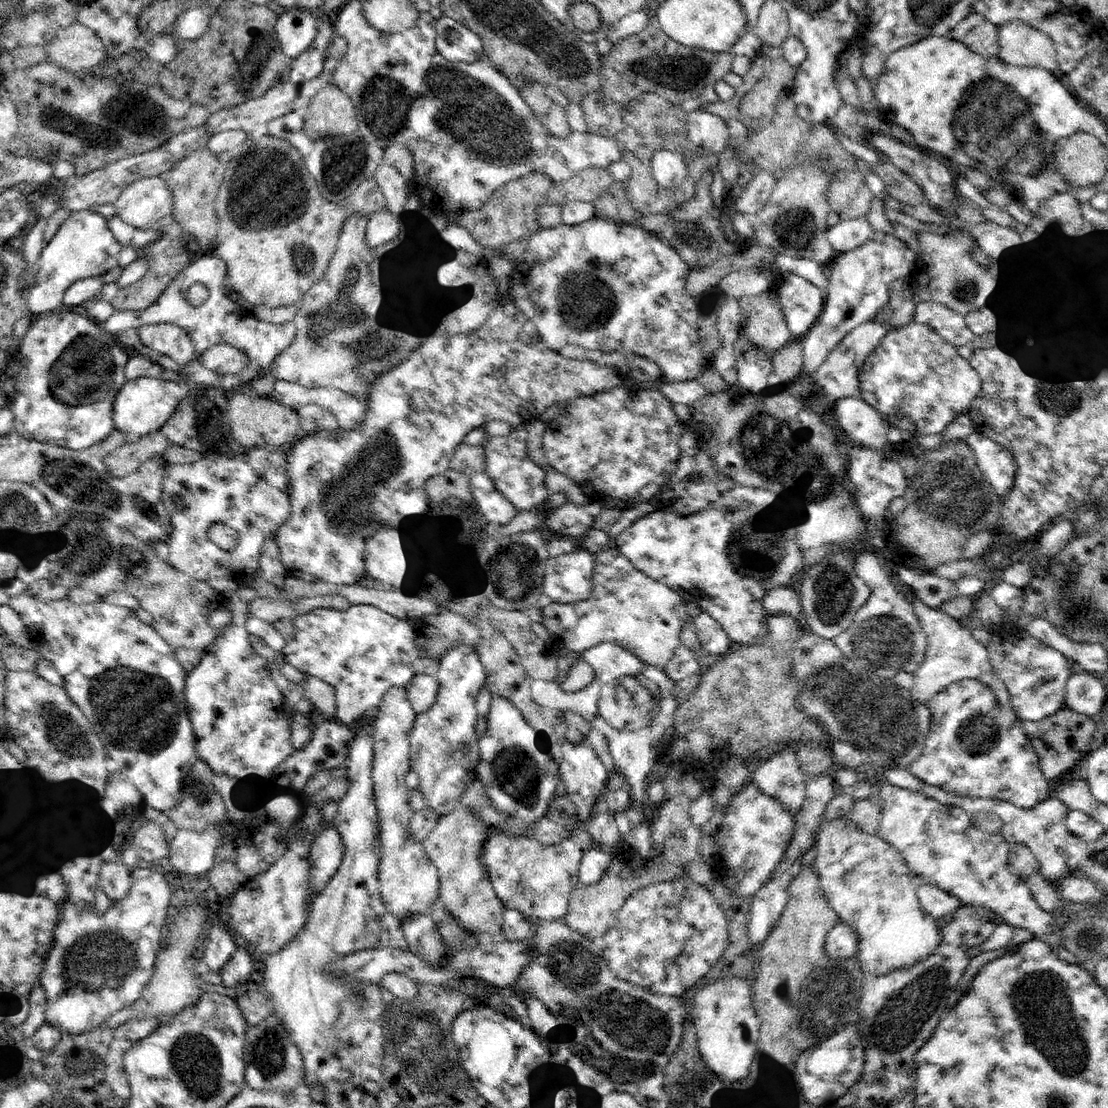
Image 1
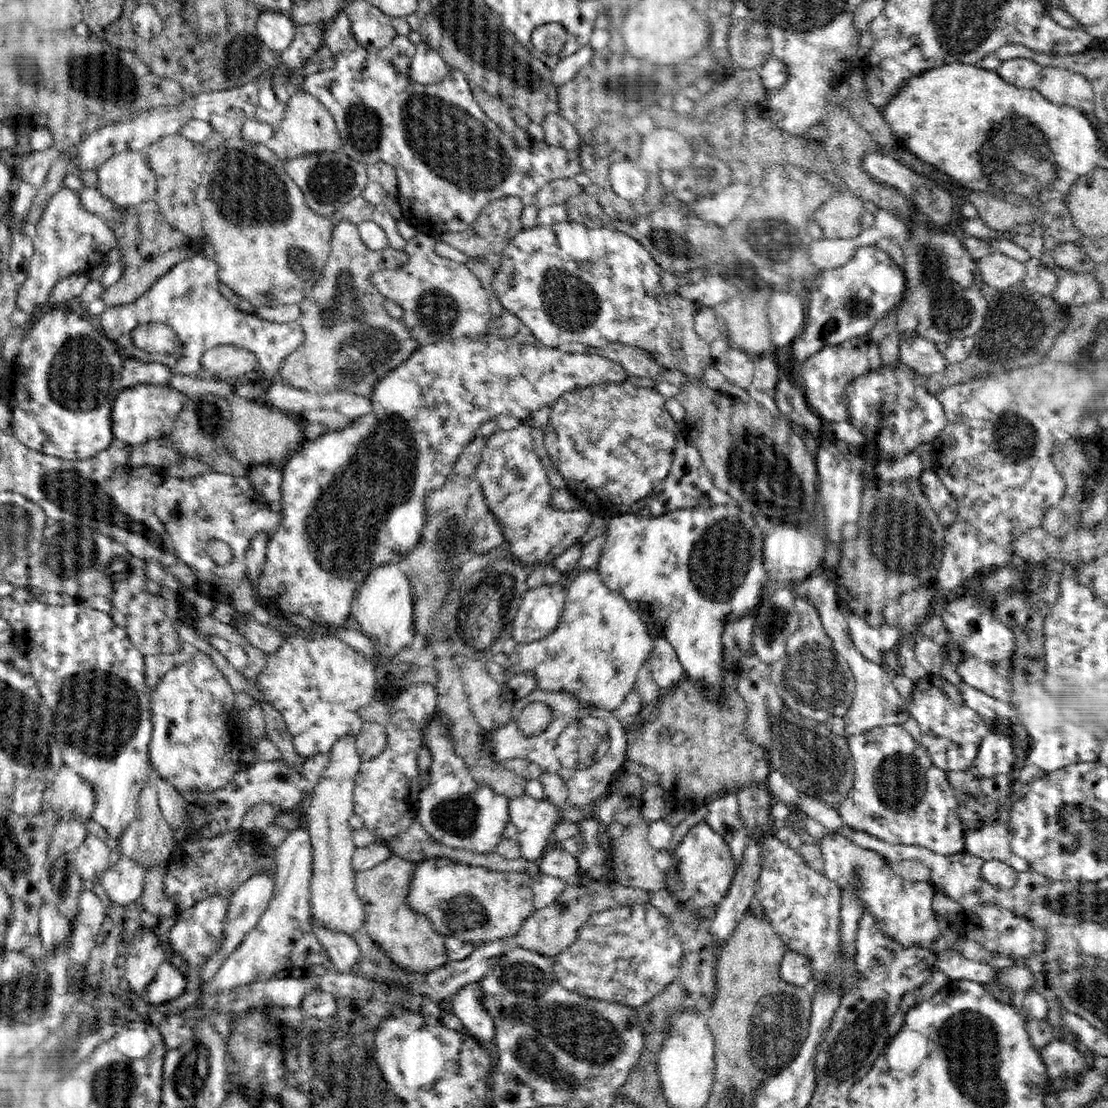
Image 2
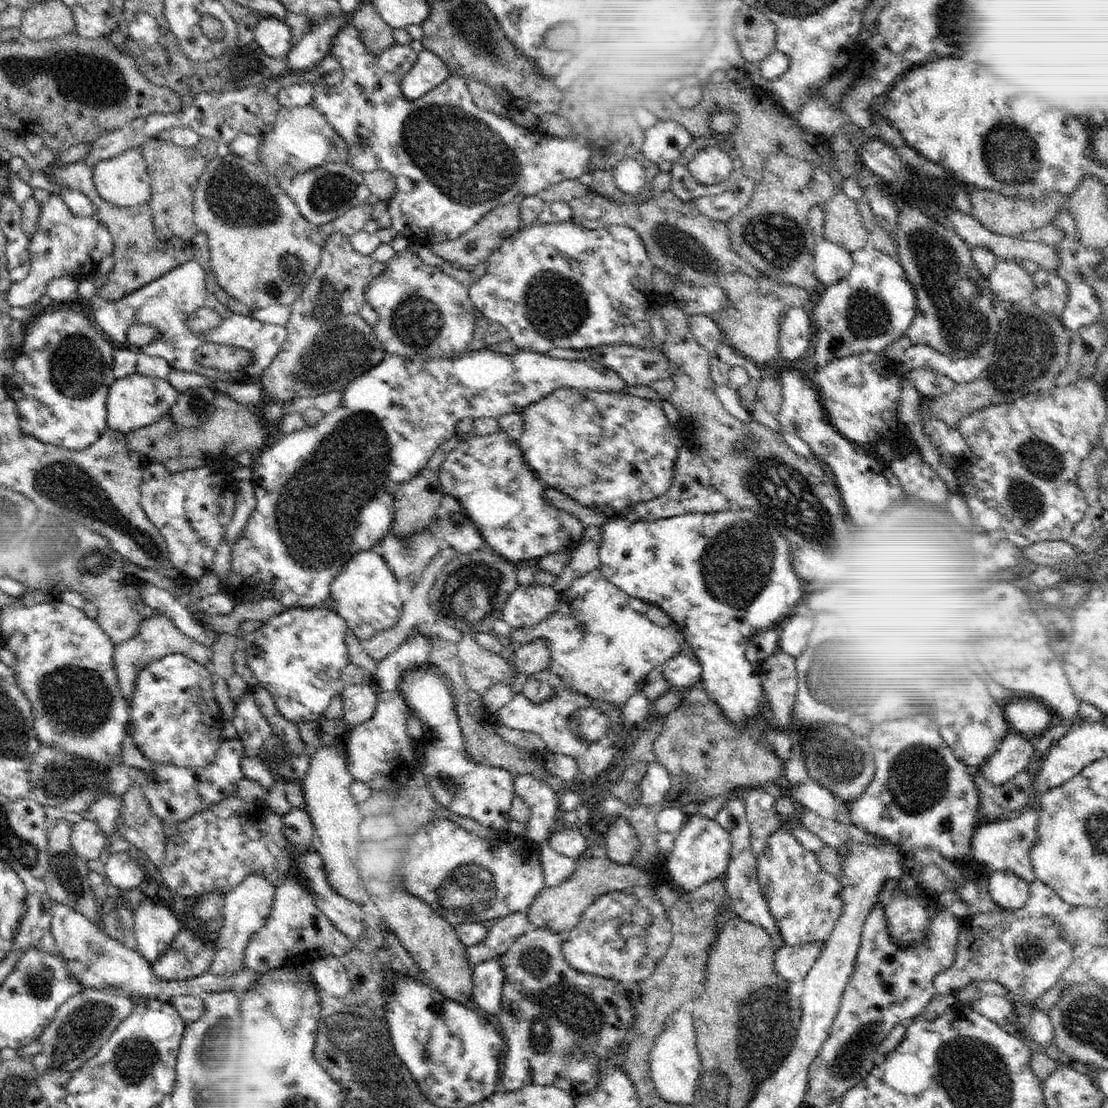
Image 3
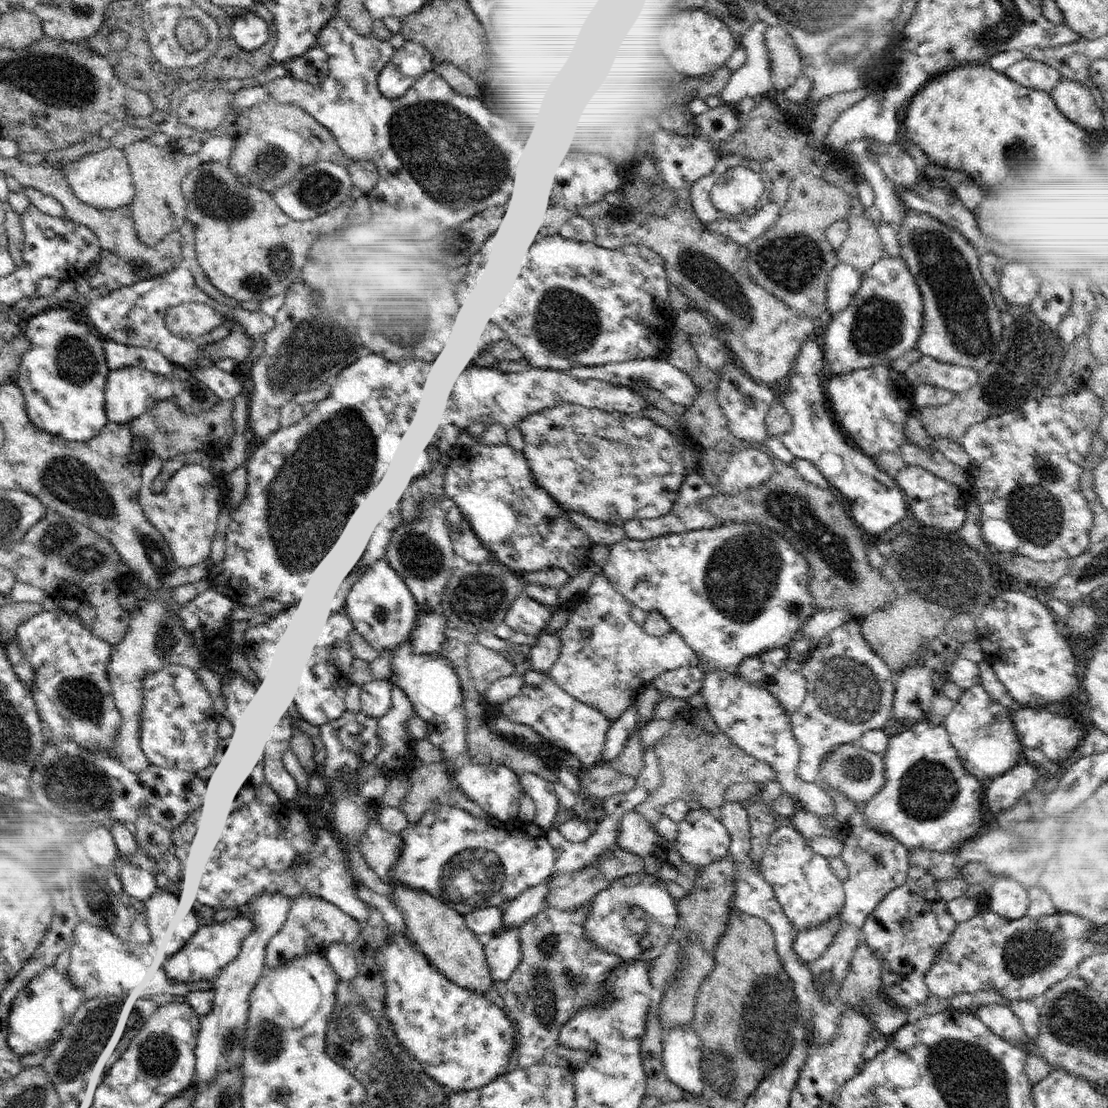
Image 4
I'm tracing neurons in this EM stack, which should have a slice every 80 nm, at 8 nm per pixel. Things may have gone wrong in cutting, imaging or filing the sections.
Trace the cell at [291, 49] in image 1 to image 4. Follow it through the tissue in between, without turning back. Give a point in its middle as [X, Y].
[250, 31]

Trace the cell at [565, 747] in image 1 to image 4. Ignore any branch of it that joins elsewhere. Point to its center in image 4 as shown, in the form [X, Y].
[541, 790]

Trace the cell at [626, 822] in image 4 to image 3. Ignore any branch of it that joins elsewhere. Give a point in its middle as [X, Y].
[620, 844]

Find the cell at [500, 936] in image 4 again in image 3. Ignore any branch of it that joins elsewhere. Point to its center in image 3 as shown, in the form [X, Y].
[489, 979]

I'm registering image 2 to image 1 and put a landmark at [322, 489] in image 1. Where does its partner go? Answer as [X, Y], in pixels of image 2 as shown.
[322, 504]

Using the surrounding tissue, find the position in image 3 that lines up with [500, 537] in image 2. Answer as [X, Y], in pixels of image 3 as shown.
[479, 527]

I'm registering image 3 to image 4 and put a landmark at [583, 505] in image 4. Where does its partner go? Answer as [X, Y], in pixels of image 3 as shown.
[582, 492]

